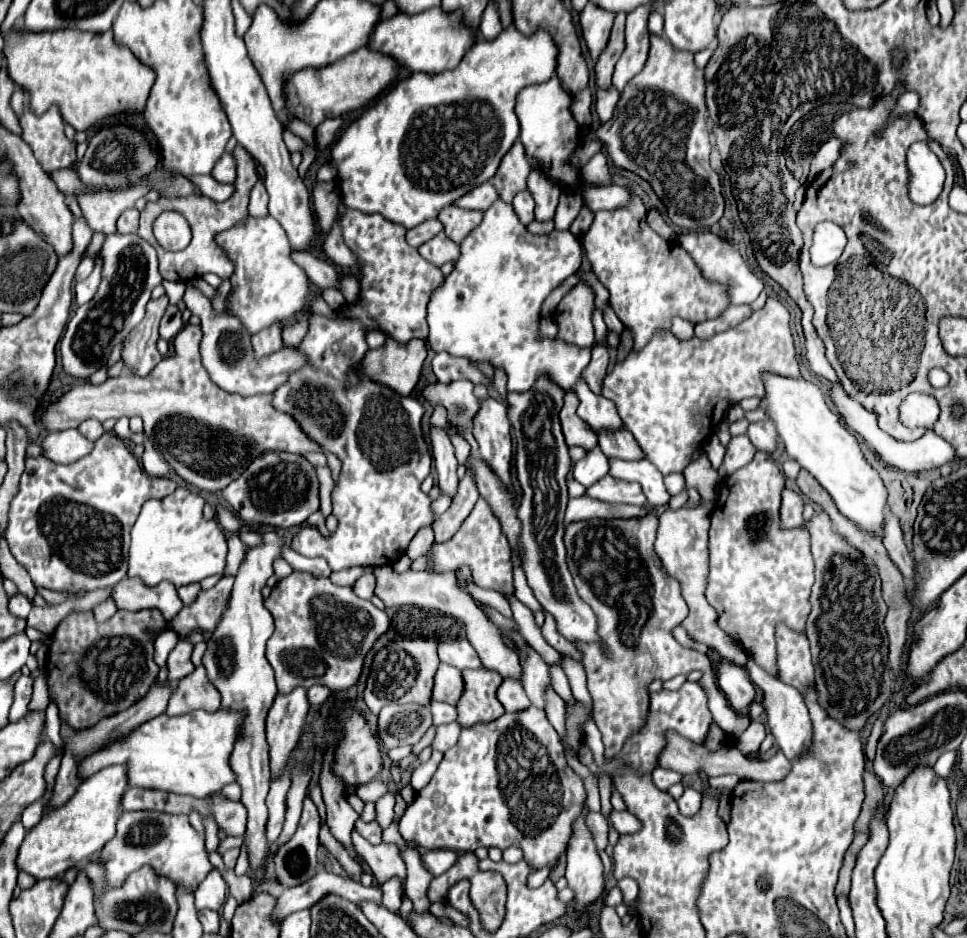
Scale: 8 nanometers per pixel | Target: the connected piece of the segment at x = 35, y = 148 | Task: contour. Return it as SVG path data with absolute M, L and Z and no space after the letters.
M26 96L26 112L20 118L20 126L22 138L46 172L56 172L76 162L76 144L64 136L64 120L56 106L36 116L30 112Z

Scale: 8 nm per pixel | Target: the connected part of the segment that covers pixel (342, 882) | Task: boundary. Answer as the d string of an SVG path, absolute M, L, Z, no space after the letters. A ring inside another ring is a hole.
M318 870L314 878L306 880L304 884L284 888L282 894L278 896L278 906L274 910L278 920L284 920L288 914L296 910L310 908L318 904L326 894L334 894L340 898L346 898L350 902L360 902L360 900L372 900L372 902L382 902L382 890L376 886L364 888L360 882L354 882L350 878L342 878L338 874L328 874L326 870Z

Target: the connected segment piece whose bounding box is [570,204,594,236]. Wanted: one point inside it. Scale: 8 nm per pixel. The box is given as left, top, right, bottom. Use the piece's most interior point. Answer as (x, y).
(585, 218)

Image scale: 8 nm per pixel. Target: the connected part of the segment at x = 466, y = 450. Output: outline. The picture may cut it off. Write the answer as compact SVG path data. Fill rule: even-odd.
M458 434L452 436L452 444L454 444L454 448L456 448L456 458L458 458L460 466L462 466L464 460L466 460L466 456L470 454L470 444L468 444L462 436L458 436Z

